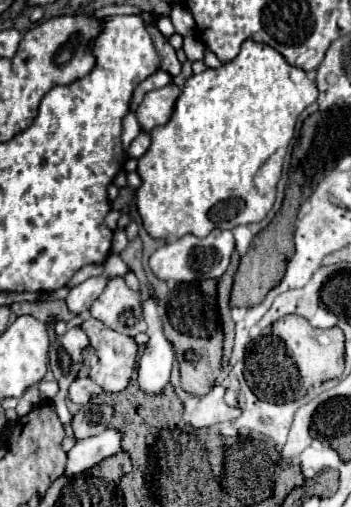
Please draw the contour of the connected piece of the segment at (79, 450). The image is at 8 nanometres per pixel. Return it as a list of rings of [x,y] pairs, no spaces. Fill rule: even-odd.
[[[106,429],[104,433],[88,439],[76,441],[76,445],[68,451],[68,461],[64,467],[64,479],[72,479],[78,473],[84,473],[96,467],[106,457],[120,453],[120,431]]]

